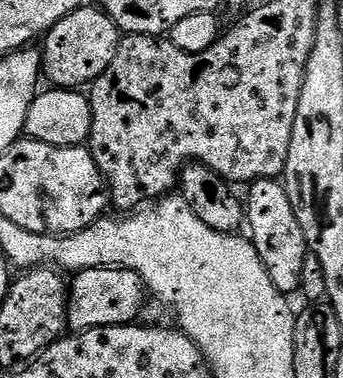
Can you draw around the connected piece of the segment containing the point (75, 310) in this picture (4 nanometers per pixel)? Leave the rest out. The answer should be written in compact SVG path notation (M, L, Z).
M115 266L87 268L72 275L67 304L67 326L70 331L80 332L107 328L108 326L127 326L138 321L141 305L147 299L147 291L141 277L130 270L119 270Z

